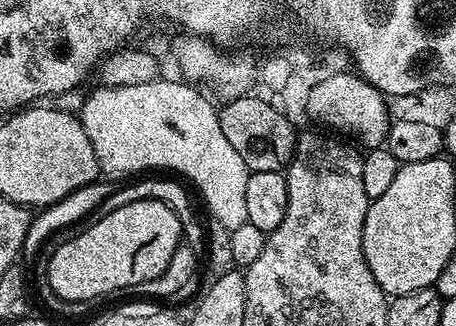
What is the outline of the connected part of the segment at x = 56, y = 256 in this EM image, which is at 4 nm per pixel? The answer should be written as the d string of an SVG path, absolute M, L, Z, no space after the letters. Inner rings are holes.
M154 200L131 202L111 210L95 226L77 232L75 238L56 245L45 264L45 280L61 300L105 298L121 288L159 278L182 242L181 223L171 206Z

